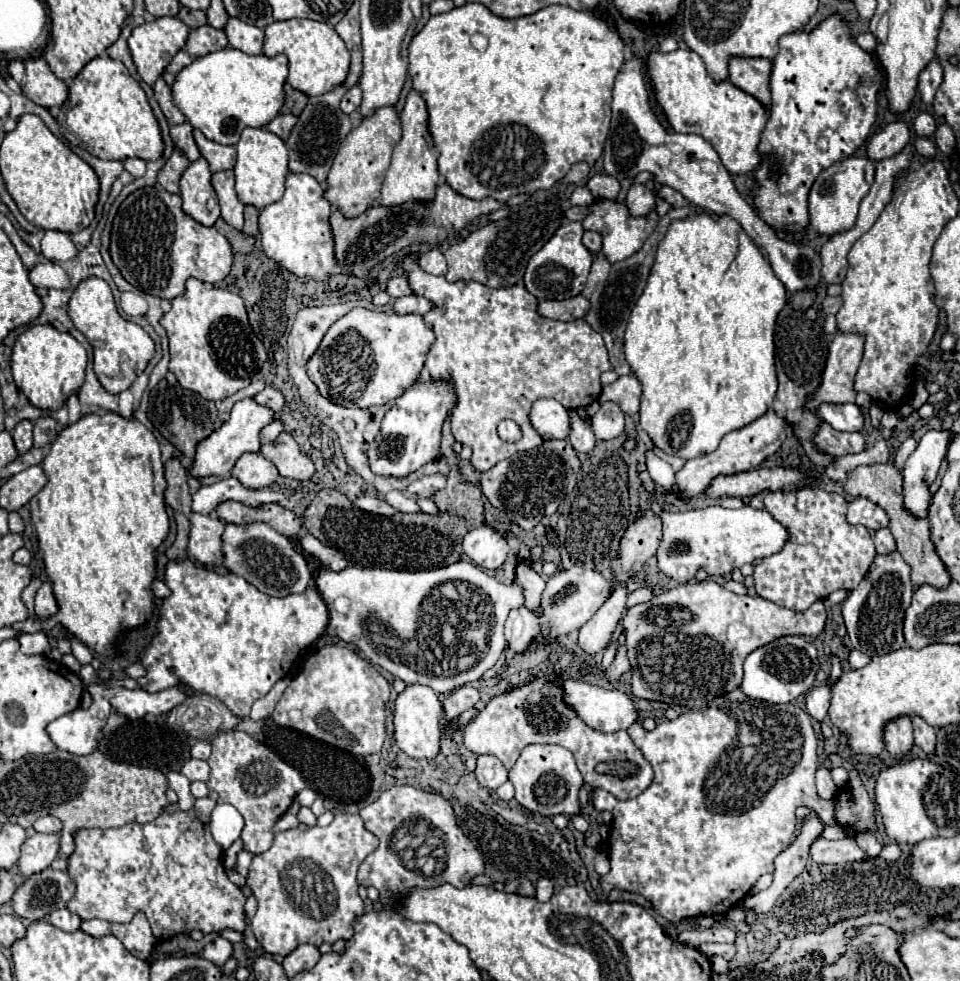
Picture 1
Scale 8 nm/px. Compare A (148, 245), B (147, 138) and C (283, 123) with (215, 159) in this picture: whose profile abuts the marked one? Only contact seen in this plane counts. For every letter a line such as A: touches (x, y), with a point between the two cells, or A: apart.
A: apart
B: apart
C: apart

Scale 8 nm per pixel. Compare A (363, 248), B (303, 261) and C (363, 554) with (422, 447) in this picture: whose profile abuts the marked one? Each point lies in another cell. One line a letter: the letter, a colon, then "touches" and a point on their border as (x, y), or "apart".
A: apart
B: apart
C: touches (441, 436)

